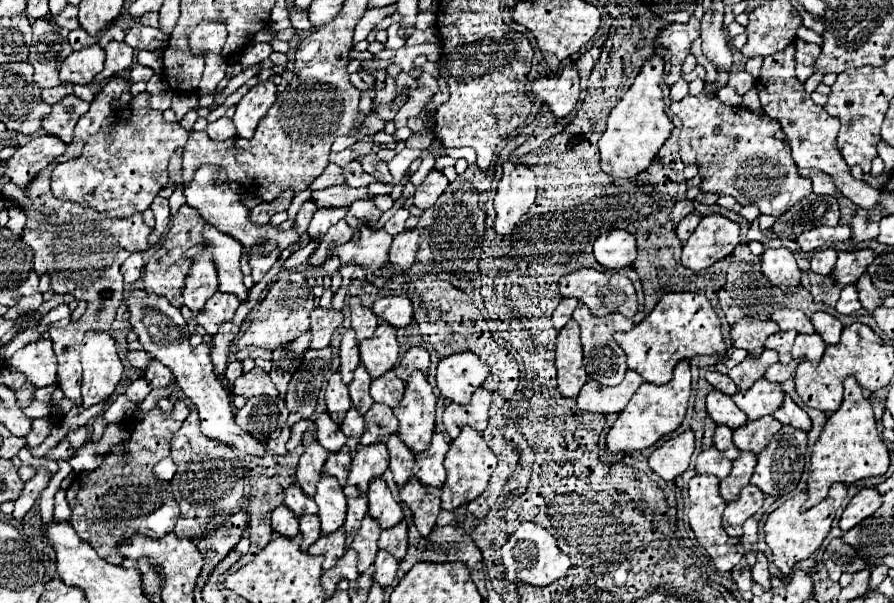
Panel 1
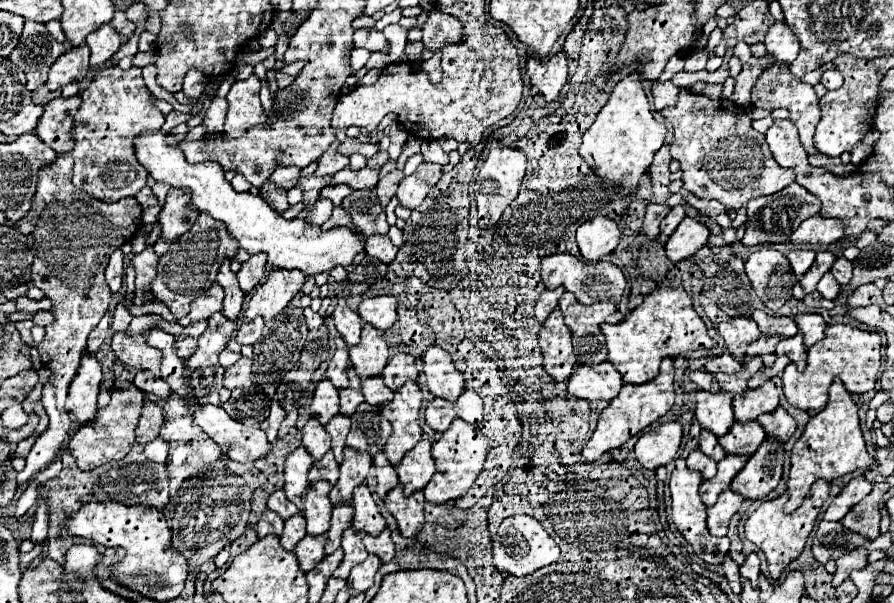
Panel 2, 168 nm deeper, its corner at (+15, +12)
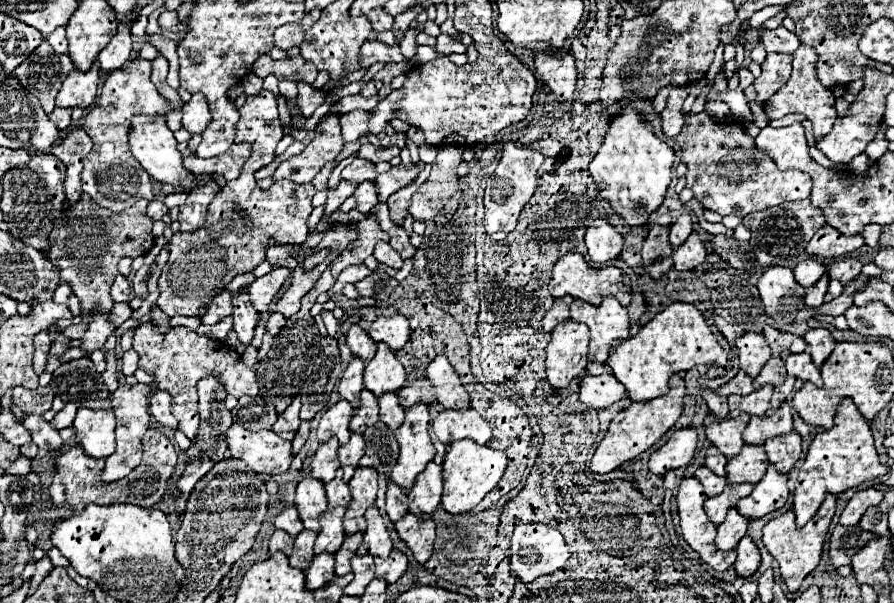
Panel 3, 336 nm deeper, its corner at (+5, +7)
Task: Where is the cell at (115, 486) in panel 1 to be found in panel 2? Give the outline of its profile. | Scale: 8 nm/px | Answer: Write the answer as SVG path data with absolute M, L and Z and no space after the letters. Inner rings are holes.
M145 398L143 408L141 408L141 416L135 428L135 444L131 448L131 452L119 460L119 462L109 462L103 464L99 468L93 470L81 470L73 456L65 450L61 454L61 462L63 462L63 470L57 478L45 482L41 486L41 498L49 500L49 546L47 546L47 556L53 558L55 562L61 564L65 548L70 548L73 544L92 544L95 545L100 554L104 554L106 548L102 545L95 544L89 539L79 538L79 536L69 536L67 532L63 532L63 524L67 524L67 520L87 502L119 502L119 504L127 504L127 506L149 506L149 508L159 508L163 510L167 500L169 500L169 484L167 484L167 468L165 464L155 464L149 462L143 454L143 446L151 440L155 440L159 436L159 428L163 424L163 408L157 402L151 402Z

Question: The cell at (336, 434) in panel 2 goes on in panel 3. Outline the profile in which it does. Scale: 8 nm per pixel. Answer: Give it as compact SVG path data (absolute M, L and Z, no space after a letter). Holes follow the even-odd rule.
M357 433L351 435L351 439L345 447L339 447L339 461L341 461L341 467L343 467L343 481L345 483L349 483L349 479L353 477L353 473L359 465L359 459L365 453L363 449L365 449L365 441Z

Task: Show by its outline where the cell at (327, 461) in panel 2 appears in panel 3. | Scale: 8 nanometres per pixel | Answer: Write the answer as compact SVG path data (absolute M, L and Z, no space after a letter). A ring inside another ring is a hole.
M339 469L337 471L337 477L325 485L327 499L329 499L329 507L337 507L337 505L349 507L351 493L349 493L349 485L341 479L341 475L343 475L343 469Z

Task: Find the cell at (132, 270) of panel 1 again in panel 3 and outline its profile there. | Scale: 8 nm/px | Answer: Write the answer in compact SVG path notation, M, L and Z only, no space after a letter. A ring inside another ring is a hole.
M123 275L115 277L115 283L111 287L111 297L115 303L127 303L131 299L131 285L129 285L127 277L123 277Z

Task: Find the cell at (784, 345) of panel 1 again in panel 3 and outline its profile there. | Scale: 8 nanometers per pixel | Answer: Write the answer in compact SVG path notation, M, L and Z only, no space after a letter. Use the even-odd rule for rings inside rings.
M781 353L779 357L771 357L771 359L767 361L767 365L761 369L759 377L753 381L753 387L755 387L755 389L761 389L761 387L765 387L765 385L781 387L783 381L785 381L785 377L787 377L787 373L785 373L785 359L787 359L787 357L789 357L787 353Z

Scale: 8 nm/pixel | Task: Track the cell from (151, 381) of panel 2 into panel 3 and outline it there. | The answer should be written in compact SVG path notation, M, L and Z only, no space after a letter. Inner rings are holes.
M157 391L157 393L151 395L149 413L155 417L157 423L161 423L163 427L171 429L171 433L177 431L177 419L171 415L171 399L167 397L167 393Z

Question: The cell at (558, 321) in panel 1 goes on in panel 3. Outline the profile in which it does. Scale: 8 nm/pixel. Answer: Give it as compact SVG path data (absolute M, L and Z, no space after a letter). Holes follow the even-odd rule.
M567 295L567 297L563 297L563 299L555 299L553 307L551 307L551 309L545 313L545 317L543 317L543 331L551 333L557 323L567 321L567 319L569 319L569 305L571 305L571 303L573 303L573 297L571 297L571 295Z

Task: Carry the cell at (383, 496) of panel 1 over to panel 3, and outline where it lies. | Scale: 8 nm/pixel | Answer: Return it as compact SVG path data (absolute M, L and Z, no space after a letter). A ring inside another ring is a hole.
M371 507L367 509L365 513L365 519L367 519L367 531L365 531L365 539L359 547L359 555L375 555L375 557L381 557L381 559L387 559L393 545L391 545L391 537L389 537L389 531L383 523L383 517L379 515L379 509L377 507Z

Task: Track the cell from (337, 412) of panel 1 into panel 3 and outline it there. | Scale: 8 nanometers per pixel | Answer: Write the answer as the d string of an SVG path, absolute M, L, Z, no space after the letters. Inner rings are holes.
M339 401L337 405L333 405L319 423L319 441L325 441L329 437L337 437L339 445L345 445L349 441L349 421L353 417L353 409L351 405L347 405L347 401Z

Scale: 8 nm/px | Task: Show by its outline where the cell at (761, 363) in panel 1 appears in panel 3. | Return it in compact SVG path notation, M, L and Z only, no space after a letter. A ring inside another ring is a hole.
M759 389L759 391L753 391L751 395L747 397L739 397L739 395L731 395L727 399L729 403L729 415L731 417L739 417L741 413L747 413L747 415L765 415L765 411L769 409L769 399L771 399L771 393L773 389Z

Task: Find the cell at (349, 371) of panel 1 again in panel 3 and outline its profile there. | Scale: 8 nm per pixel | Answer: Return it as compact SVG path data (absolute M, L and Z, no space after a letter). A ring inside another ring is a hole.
M353 357L339 381L339 395L341 399L349 401L353 409L357 409L361 401L359 393L363 391L363 369L365 369L365 363L359 361L359 357Z

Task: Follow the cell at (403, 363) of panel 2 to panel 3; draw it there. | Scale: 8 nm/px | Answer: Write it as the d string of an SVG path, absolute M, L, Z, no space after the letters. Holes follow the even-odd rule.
M425 377L417 379L417 381L409 381L407 387L399 389L397 397L399 397L399 405L403 409L409 409L409 407L413 407L417 403L431 405L431 403L437 401L435 399L435 389L433 389L433 385Z

